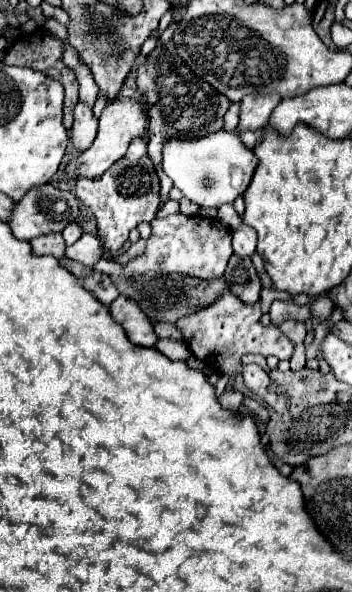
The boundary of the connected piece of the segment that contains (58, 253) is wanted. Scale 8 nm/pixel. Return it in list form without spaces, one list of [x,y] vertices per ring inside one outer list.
[[[53,233],[53,235],[33,239],[31,247],[33,247],[33,255],[53,255],[53,257],[61,259],[67,245],[63,243],[61,233]]]

